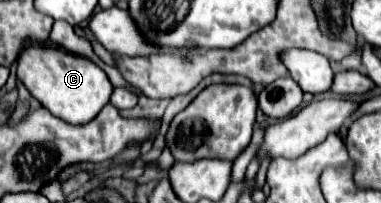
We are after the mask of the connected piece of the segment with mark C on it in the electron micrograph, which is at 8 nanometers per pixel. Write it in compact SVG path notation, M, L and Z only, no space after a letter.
M44 42L38 46L26 46L16 60L16 76L28 88L28 92L54 116L70 124L90 122L108 102L114 86L110 84L104 70L84 56L62 52L62 48L48 48Z

